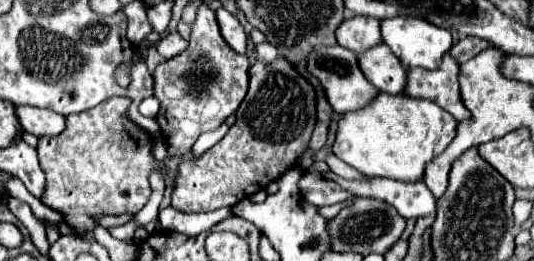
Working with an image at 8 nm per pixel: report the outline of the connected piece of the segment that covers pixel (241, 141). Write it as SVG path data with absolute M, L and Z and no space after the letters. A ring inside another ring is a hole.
M276 58L274 62L258 60L250 68L250 88L236 112L236 124L230 126L228 134L204 156L182 162L178 168L176 188L172 192L172 206L180 212L210 212L222 206L234 206L250 194L266 188L266 184L278 180L288 168L298 164L302 152L308 150L310 136L316 126L316 90L306 78L302 78L296 66L286 58Z

